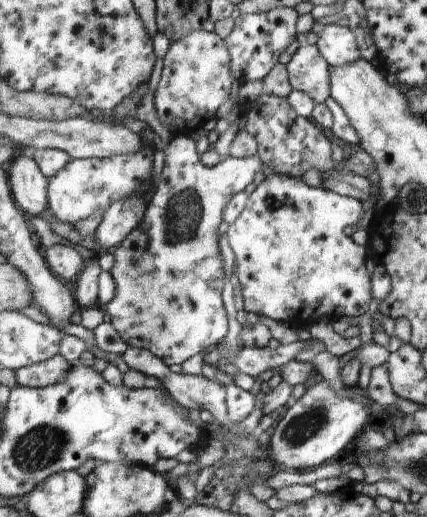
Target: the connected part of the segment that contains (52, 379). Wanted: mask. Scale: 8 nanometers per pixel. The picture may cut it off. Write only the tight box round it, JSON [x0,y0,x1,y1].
[17,355,72,388]

